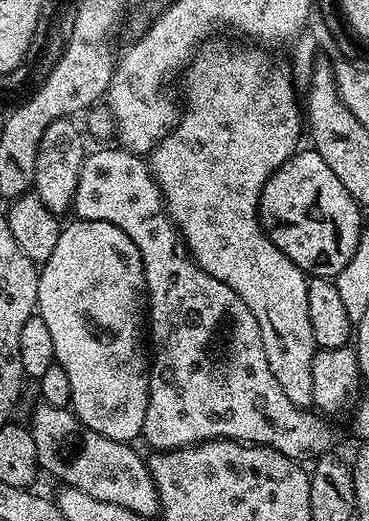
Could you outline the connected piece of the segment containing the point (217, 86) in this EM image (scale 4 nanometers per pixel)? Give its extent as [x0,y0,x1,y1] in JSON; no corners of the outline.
[147,39,318,407]

